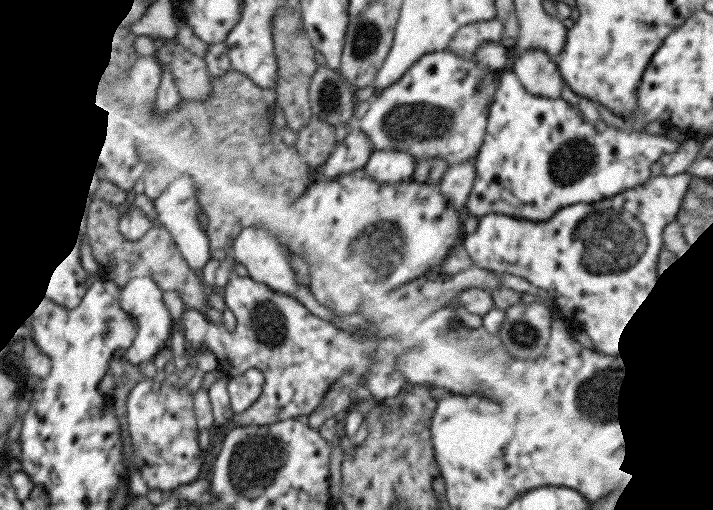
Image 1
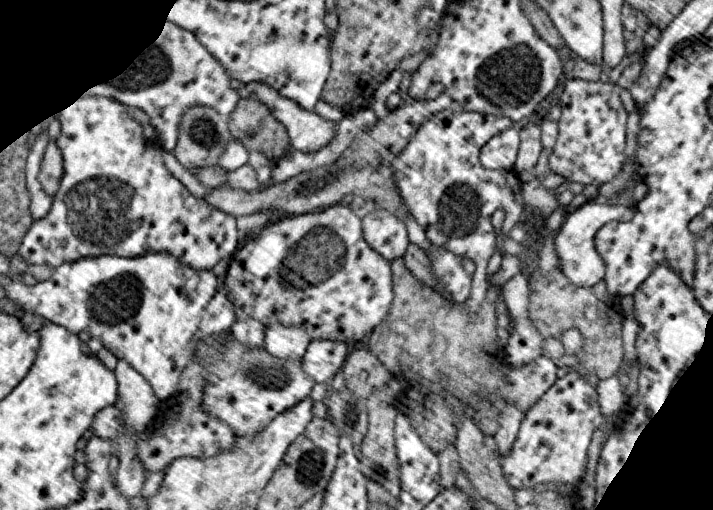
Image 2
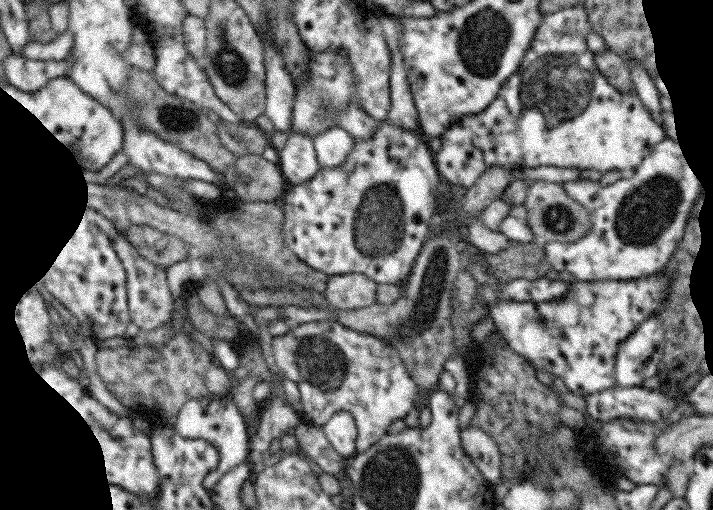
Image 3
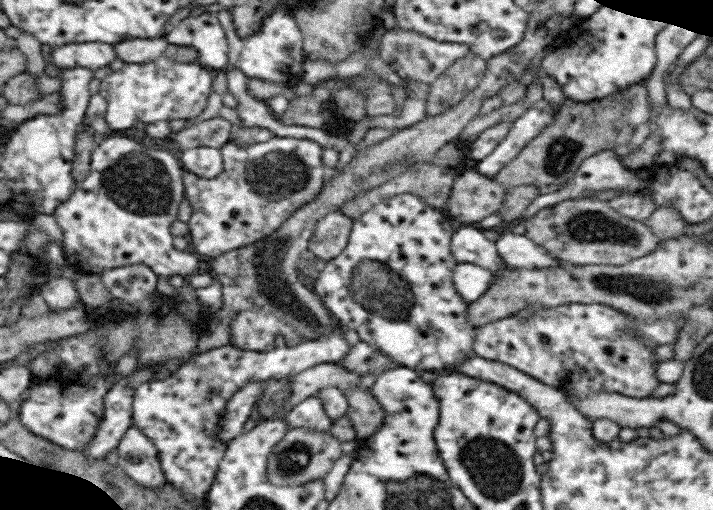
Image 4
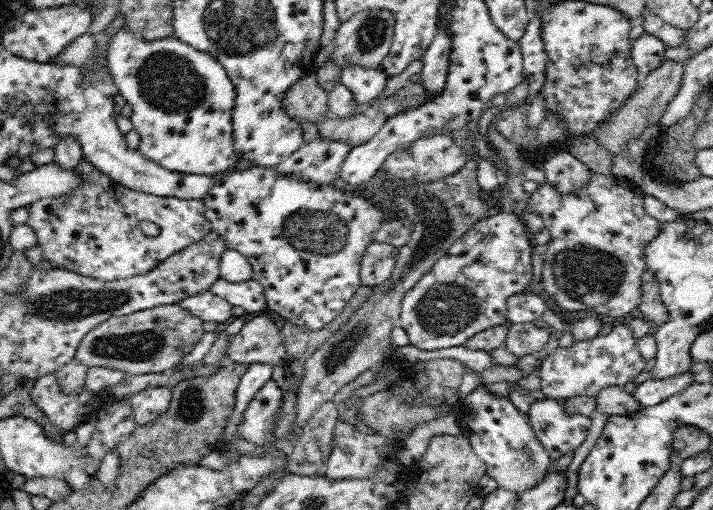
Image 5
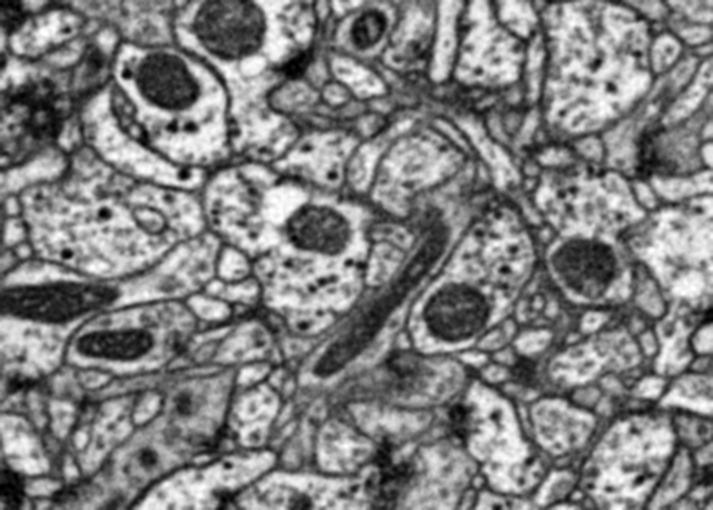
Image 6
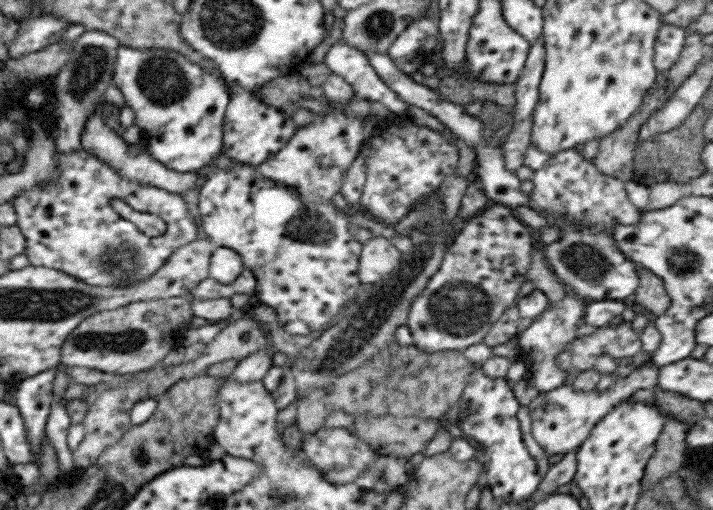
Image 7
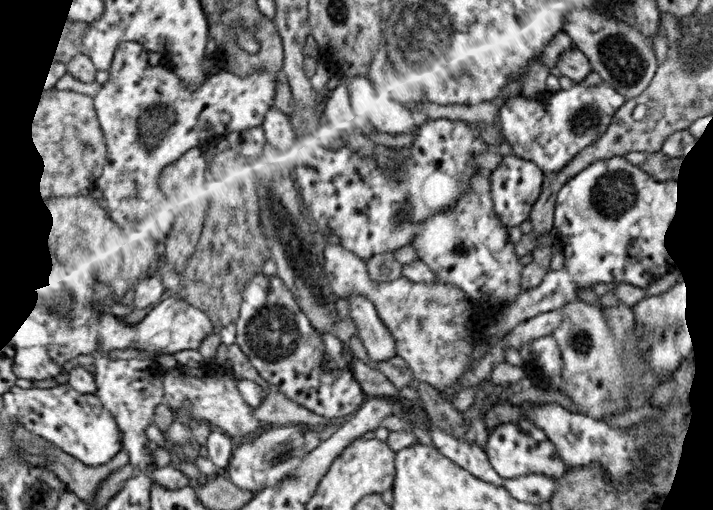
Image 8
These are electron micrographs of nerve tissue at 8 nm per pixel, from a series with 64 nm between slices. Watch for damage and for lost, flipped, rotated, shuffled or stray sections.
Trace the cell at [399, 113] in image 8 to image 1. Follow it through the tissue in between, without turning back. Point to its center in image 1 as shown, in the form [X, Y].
[391, 166]

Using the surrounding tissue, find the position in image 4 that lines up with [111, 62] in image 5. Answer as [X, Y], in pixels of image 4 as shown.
[543, 505]

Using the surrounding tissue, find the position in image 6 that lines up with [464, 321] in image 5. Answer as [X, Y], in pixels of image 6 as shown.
[472, 324]

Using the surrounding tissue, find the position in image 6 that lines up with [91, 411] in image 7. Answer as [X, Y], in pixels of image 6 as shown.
[95, 417]

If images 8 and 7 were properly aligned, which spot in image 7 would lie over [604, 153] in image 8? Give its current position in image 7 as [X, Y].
[188, 46]

